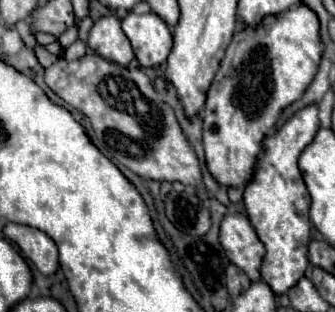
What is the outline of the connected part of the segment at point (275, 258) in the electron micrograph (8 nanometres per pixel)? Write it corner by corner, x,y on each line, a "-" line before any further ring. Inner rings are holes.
307,106
299,110
285,126
275,134
265,138
265,152
259,156
255,174
249,186
243,190
243,200
251,226
255,228
259,240
265,246
265,256
261,262
261,278
271,286
275,296
283,296
299,278
303,278
307,260
307,246
311,236
309,224
309,192
305,188
297,158
303,148
313,140
319,130
317,106

